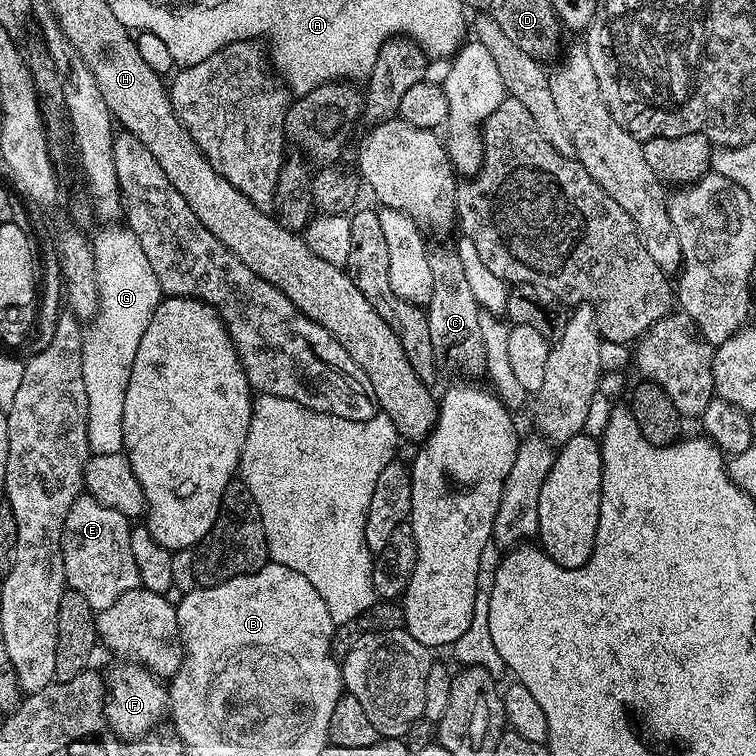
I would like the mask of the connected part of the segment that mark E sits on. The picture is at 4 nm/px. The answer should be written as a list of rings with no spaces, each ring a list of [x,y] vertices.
[[[87,494],[80,495],[66,514],[60,539],[64,579],[67,587],[78,590],[90,602],[95,613],[114,606],[124,592],[140,587],[138,566],[134,566],[134,554],[130,554],[132,530],[129,517],[102,506],[102,502]]]

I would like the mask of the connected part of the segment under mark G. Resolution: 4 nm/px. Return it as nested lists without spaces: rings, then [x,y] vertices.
[[[112,222],[101,227],[97,236],[91,237],[94,250],[94,270],[98,274],[98,298],[100,308],[84,333],[84,353],[82,354],[82,382],[86,382],[86,402],[88,403],[88,447],[95,454],[124,452],[122,434],[122,402],[126,402],[126,386],[130,382],[130,370],[134,366],[134,354],[138,354],[138,342],[158,310],[162,293],[158,277],[142,251],[142,242],[126,226]]]

